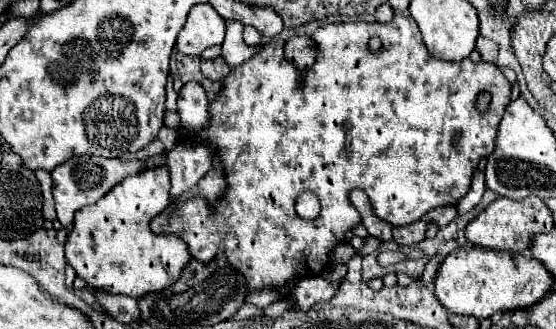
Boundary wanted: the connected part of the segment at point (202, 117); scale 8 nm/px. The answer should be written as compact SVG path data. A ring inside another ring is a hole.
M187 82L177 96L177 114L181 118L181 128L199 130L209 122L209 100L199 82Z

